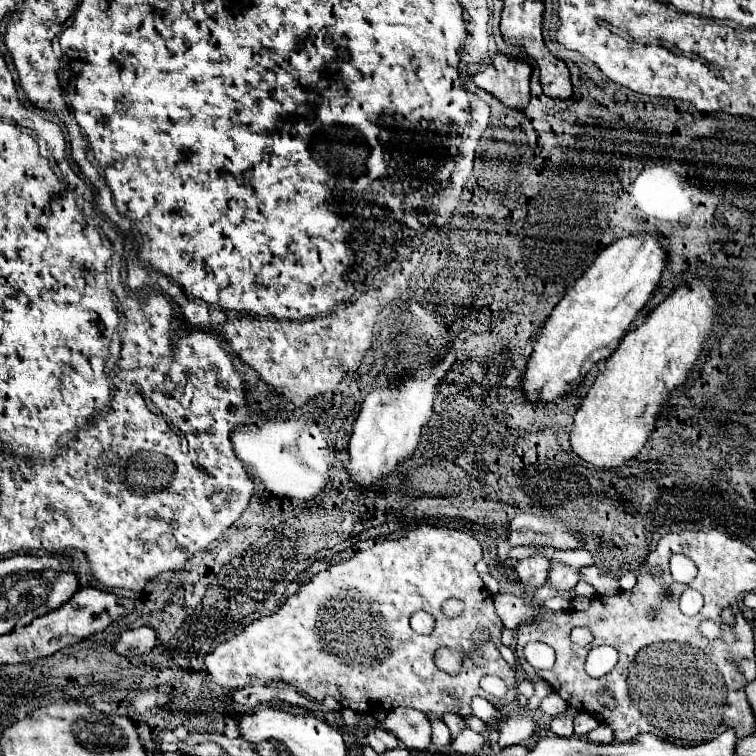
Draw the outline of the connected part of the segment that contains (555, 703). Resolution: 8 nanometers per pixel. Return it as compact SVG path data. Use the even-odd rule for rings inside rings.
M551 693L541 703L541 713L547 713L547 715L559 715L565 709L567 709L567 703L563 701L563 697L559 697L559 693Z

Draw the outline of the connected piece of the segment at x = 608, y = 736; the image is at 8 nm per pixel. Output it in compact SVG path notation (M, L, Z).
M599 725L597 729L587 733L587 739L595 741L595 743L613 743L615 735L613 735L613 729L609 725Z

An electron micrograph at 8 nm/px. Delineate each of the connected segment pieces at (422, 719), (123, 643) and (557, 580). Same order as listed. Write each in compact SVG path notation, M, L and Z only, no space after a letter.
M397 707L387 713L381 725L411 751L423 751L431 745L431 723L425 713L417 709Z
M139 627L131 631L123 631L113 645L119 655L143 655L155 647L155 631L149 627Z
M555 561L551 565L551 571L549 571L549 581L557 589L573 589L579 583L579 569Z

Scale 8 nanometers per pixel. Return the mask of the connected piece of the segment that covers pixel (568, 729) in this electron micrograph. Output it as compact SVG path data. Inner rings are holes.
M569 709L567 711L567 717L559 717L559 719L553 719L551 721L551 731L555 735L561 735L561 737L569 737L573 735L573 719L577 717L577 709Z

